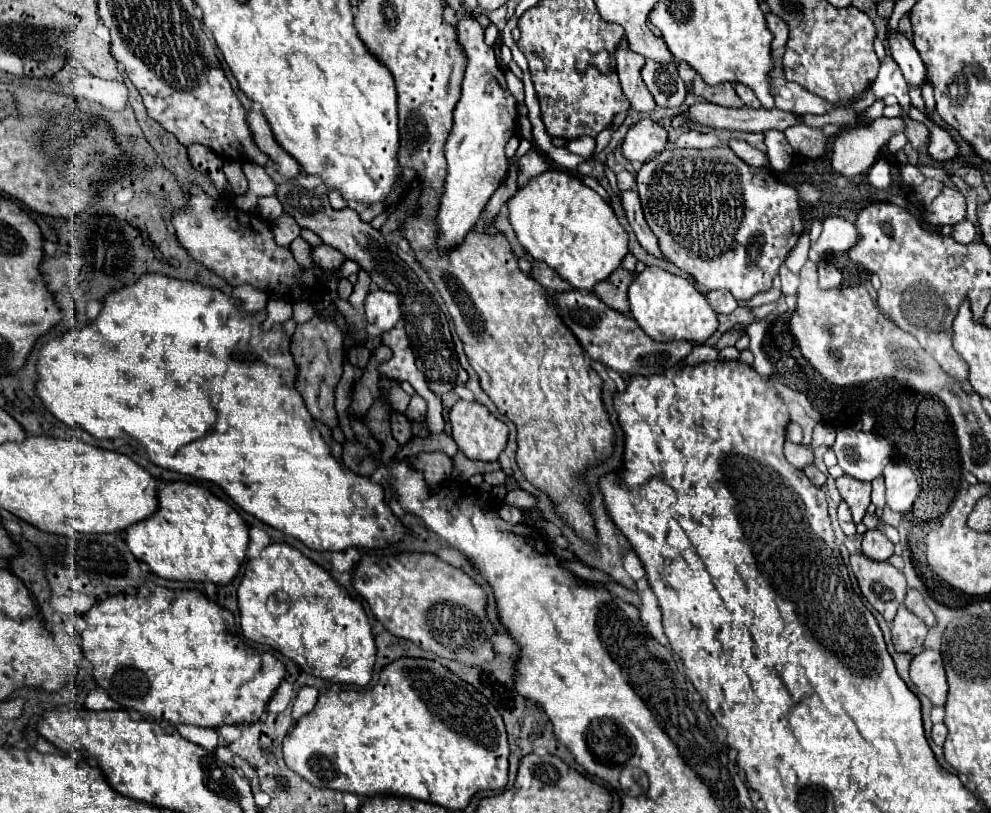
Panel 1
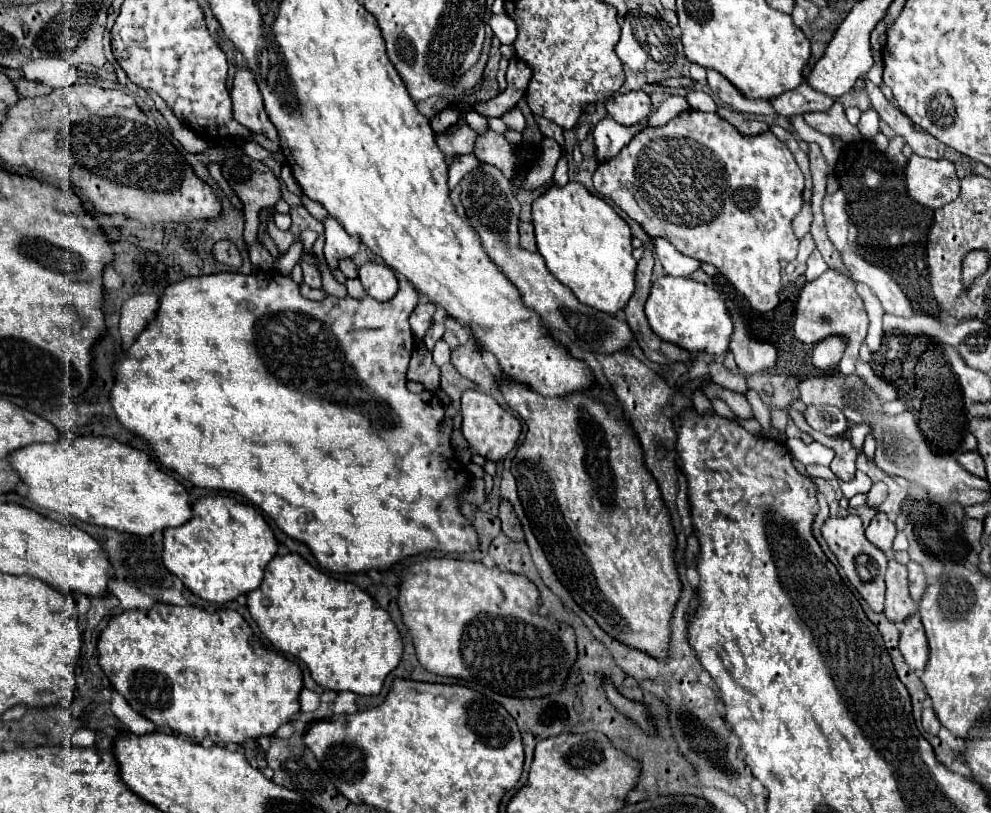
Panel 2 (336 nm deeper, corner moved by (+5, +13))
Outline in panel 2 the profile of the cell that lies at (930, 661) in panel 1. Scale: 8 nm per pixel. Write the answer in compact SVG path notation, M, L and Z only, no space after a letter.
M917 614L905 620L901 638L899 638L899 648L909 668L913 668L915 672L925 670L927 660L929 660L929 644L927 644L927 636Z

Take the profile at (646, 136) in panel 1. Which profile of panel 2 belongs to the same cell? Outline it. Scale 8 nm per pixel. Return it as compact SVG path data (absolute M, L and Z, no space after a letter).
M637 90L637 92L627 92L627 94L615 94L607 102L607 112L615 122L623 126L633 126L651 116L653 104L645 92Z

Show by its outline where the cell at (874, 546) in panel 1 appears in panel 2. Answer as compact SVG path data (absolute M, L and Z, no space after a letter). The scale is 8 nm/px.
M879 512L879 514L871 520L871 524L867 526L867 530L865 530L867 540L869 540L871 544L875 544L877 548L881 548L883 552L889 552L889 550L893 548L895 534L897 534L897 530L895 530L893 520L889 520L889 516L883 514L883 512Z

